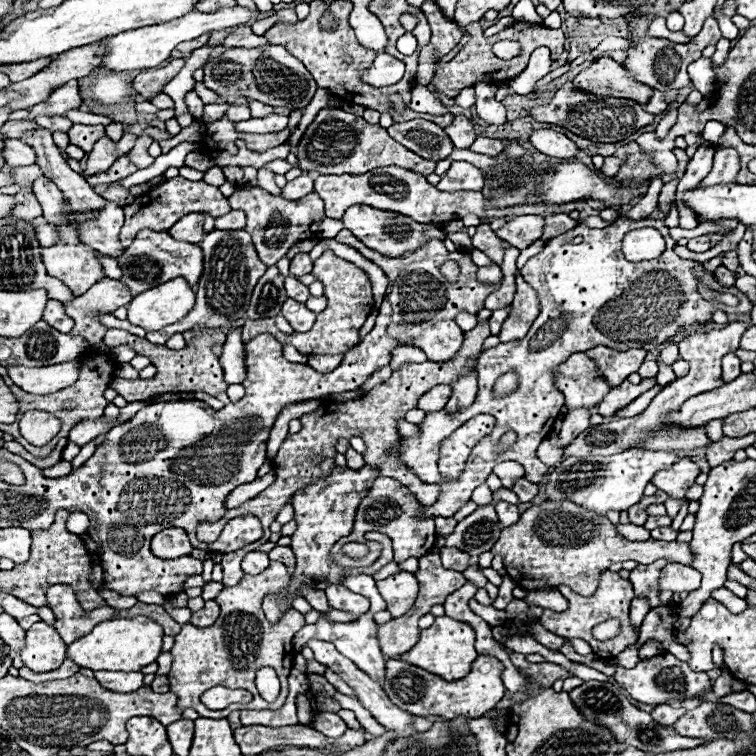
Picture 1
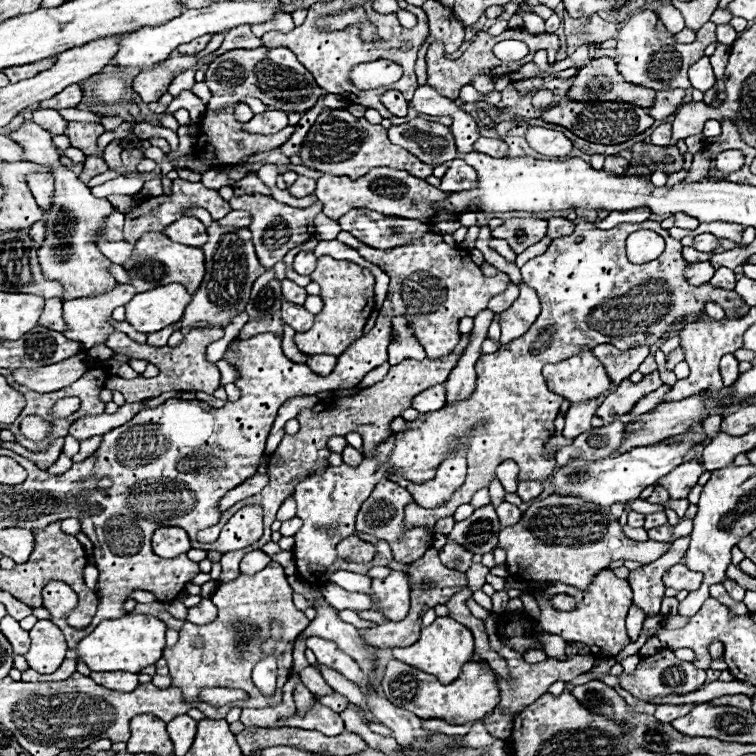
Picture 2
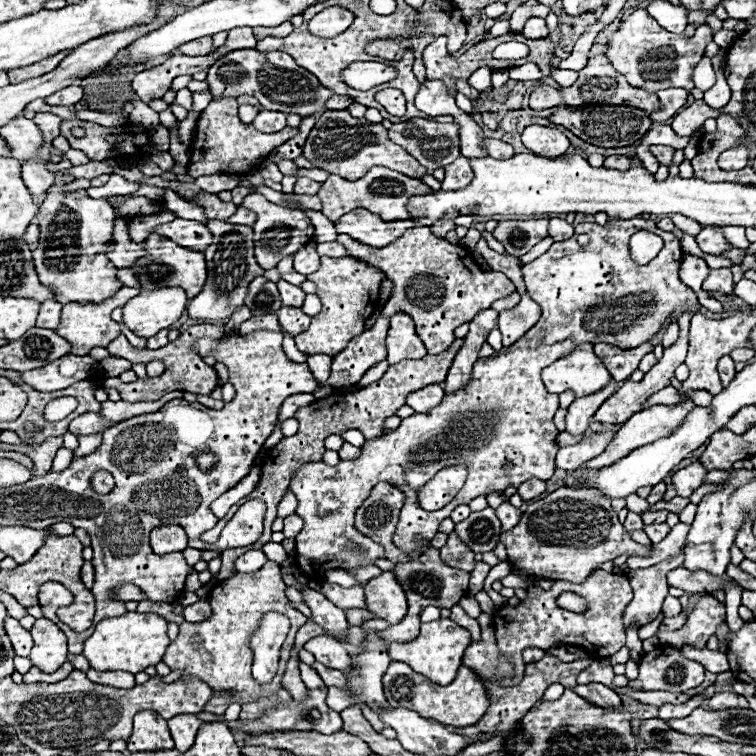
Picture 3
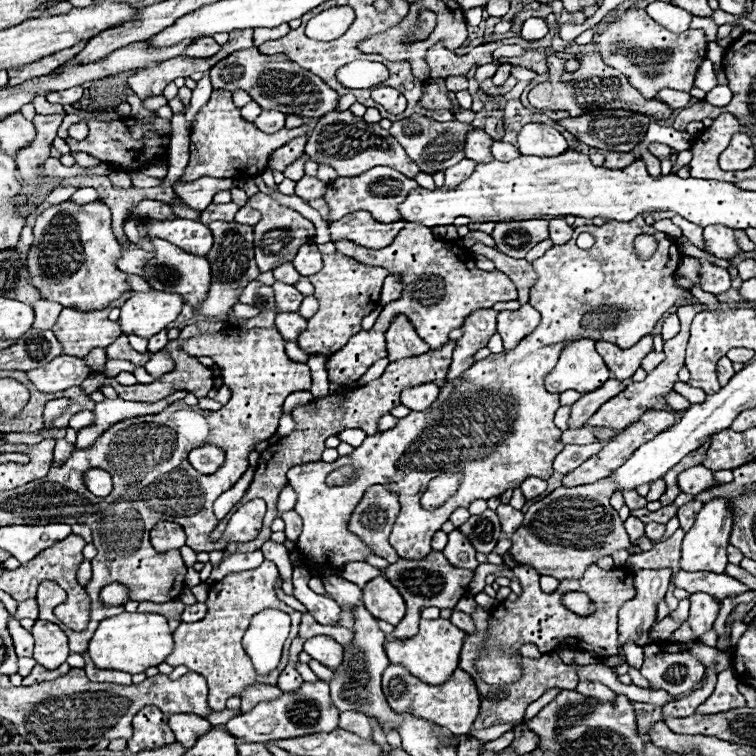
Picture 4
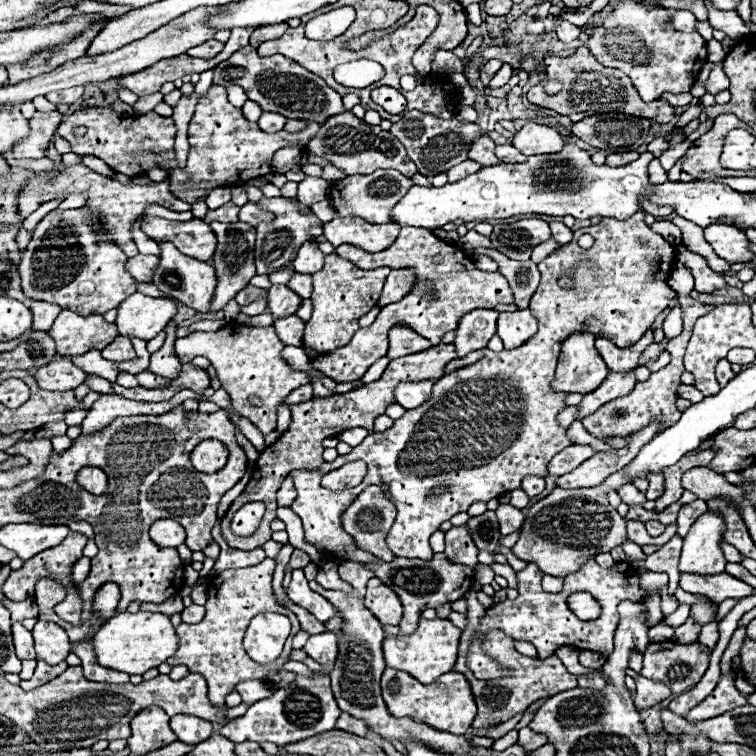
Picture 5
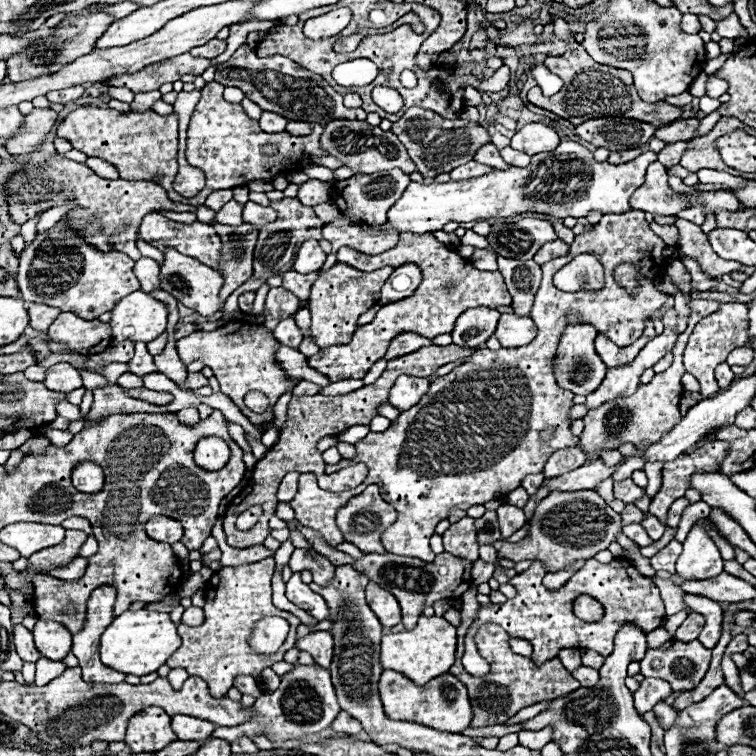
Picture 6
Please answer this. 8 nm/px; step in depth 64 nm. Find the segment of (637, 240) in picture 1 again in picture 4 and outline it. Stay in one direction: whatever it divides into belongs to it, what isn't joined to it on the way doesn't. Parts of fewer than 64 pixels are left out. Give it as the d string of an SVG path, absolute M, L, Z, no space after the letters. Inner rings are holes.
M640 234L640 236L634 238L634 250L636 250L636 254L638 254L640 260L648 260L658 250L658 240L654 236Z

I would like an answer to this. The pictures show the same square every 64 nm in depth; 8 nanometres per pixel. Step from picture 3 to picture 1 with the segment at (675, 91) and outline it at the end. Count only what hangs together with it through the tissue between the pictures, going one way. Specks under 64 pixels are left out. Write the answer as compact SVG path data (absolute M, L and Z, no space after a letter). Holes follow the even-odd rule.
M654 90L652 96L650 96L650 100L646 102L646 110L650 114L664 114L668 110L668 100L664 98L664 92Z

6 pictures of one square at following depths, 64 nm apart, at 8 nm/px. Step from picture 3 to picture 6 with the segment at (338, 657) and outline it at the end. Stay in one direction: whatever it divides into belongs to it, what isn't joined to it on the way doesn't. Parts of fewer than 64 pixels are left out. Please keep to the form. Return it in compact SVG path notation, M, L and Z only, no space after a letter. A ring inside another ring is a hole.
M310 632L296 644L296 648L312 654L316 664L320 664L322 668L330 668L334 656L334 638L330 632Z

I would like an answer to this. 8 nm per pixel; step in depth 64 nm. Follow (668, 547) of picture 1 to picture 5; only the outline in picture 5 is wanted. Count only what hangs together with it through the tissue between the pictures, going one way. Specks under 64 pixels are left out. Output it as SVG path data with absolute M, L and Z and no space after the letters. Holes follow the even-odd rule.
M616 472L600 486L576 490L554 488L552 494L530 508L524 526L520 528L520 540L514 544L512 552L524 562L538 564L544 574L564 578L578 572L596 554L622 546L628 540L626 520L608 504L608 490L618 490L622 484L622 472Z

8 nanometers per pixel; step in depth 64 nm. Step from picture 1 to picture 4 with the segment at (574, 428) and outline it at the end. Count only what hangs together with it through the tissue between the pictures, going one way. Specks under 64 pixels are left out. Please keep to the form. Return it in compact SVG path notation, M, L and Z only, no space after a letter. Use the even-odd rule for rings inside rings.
M610 378L606 384L602 384L602 388L598 388L598 392L588 392L586 396L582 396L578 402L574 402L570 406L570 420L568 420L568 426L570 428L582 428L586 426L588 418L606 402L610 400L610 396L616 396L622 388L626 388L630 380L614 380Z

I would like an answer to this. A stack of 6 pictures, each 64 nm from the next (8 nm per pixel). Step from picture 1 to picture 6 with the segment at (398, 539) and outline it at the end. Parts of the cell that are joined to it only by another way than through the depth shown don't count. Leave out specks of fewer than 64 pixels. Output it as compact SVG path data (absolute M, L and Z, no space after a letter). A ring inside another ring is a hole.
M370 484L362 494L354 496L336 514L336 524L344 538L364 554L386 554L380 538L394 520L396 510L382 500L376 484Z

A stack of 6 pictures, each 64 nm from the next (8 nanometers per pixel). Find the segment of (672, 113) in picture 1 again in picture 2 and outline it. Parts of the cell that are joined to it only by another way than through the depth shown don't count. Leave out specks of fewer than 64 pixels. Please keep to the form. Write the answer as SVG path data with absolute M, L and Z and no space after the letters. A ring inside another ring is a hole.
M674 114L668 118L668 120L664 120L658 128L654 128L654 132L652 132L652 144L656 144L656 146L666 146L666 144L670 144L670 128L672 128L672 118L674 118Z

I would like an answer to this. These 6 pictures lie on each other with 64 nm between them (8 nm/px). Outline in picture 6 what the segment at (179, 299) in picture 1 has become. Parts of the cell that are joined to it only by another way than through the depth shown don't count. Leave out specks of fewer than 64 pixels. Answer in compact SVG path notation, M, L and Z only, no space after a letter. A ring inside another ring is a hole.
M136 290L124 296L112 310L112 338L150 342L166 330L168 308L164 302L154 300L150 294Z

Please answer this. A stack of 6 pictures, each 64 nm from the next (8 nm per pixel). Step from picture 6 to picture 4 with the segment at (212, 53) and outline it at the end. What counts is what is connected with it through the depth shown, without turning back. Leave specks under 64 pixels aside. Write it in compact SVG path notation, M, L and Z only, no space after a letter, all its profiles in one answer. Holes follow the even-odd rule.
M198 38L198 42L196 42L196 44L192 42L192 44L184 50L184 54L204 58L204 56L212 56L212 54L216 54L218 50L220 50L220 46L214 42L214 38Z

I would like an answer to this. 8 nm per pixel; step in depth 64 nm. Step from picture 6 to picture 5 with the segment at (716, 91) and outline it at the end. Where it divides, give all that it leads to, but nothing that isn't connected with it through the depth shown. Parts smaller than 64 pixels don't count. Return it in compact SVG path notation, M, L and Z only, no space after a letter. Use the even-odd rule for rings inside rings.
M715 64L711 70L708 82L706 82L706 89L708 93L716 95L722 90L729 88L730 81L723 71L722 65Z

